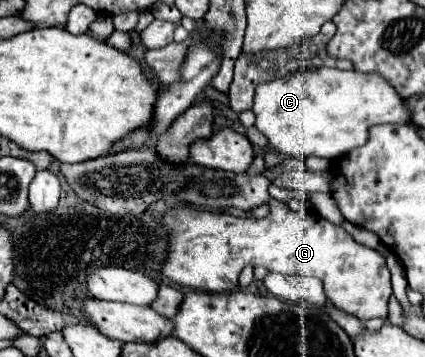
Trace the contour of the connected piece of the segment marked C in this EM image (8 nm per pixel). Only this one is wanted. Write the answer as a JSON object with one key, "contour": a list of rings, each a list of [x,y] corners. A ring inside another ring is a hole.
{"contour":[[[335,68],[297,70],[283,78],[259,84],[255,90],[253,112],[257,116],[255,126],[267,136],[269,146],[275,152],[291,156],[291,158],[319,156],[319,158],[335,160],[343,152],[363,146],[367,142],[369,126],[409,122],[409,112],[403,106],[403,100],[399,98],[399,94],[395,94],[395,90],[391,90],[391,86],[387,86],[387,82],[383,82],[383,78],[379,78],[377,74],[359,74],[355,70],[343,72]]]}

